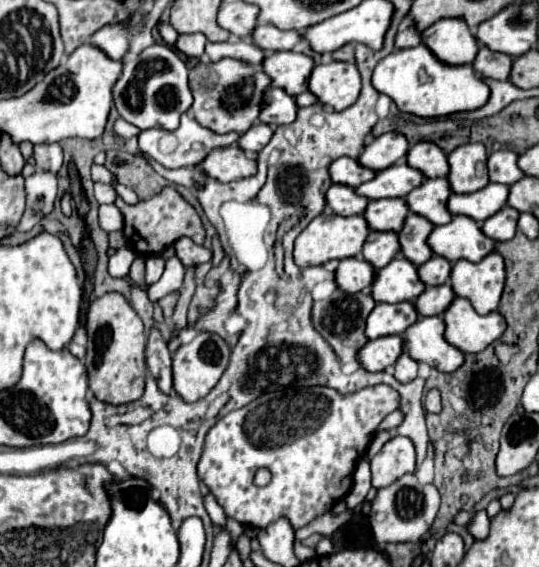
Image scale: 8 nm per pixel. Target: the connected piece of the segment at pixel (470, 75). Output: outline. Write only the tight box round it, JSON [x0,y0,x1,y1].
[373,46,489,118]

